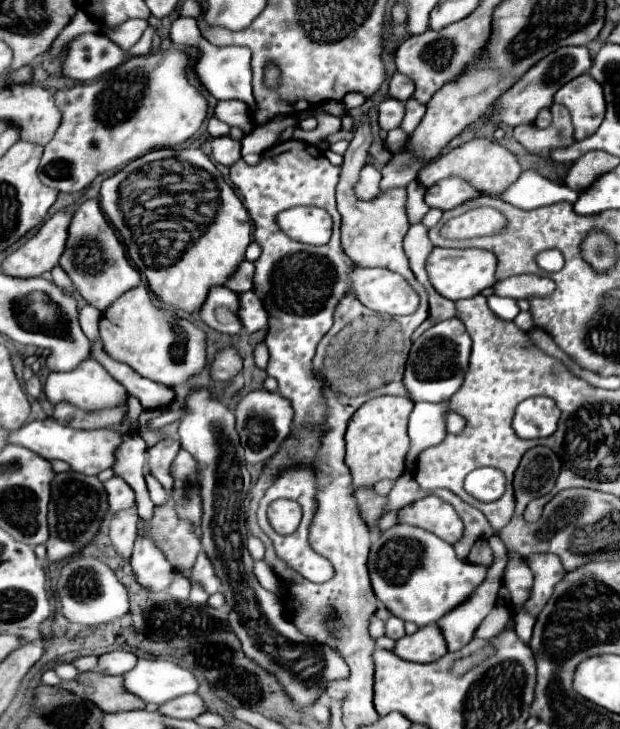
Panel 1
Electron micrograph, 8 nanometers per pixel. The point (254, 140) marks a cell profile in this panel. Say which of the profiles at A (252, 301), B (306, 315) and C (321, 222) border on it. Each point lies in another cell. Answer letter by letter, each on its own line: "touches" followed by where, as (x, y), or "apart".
A: apart
B: touches (269, 147)
C: apart

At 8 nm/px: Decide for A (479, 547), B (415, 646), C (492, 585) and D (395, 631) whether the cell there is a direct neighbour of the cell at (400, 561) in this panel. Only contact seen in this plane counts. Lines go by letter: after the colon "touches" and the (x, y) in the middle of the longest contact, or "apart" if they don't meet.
A: touches (476, 563)
B: touches (427, 624)
C: touches (467, 599)
D: touches (399, 617)

